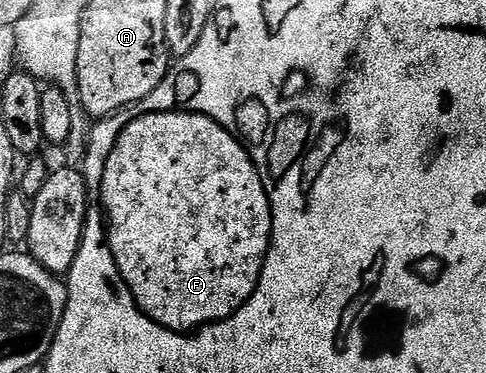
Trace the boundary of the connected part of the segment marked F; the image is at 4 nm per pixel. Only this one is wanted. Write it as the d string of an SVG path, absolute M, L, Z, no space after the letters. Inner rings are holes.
M186 104L157 108L155 112L147 110L143 116L130 116L130 120L122 124L122 132L114 136L110 149L112 152L106 152L106 160L102 160L98 200L88 200L88 204L98 204L98 220L102 220L102 244L106 244L110 260L114 260L114 272L118 272L118 280L122 280L122 288L126 288L126 296L130 296L134 312L138 312L142 320L156 320L162 326L170 326L186 334L210 334L211 330L229 325L248 309L262 288L274 246L274 202L270 188L266 188L266 176L262 176L262 168L258 168L258 156L254 156L254 150L242 136L238 136L238 132L234 132L234 128L230 128L230 124L222 124L218 116L210 116L210 112L202 112L200 108L186 108Z

